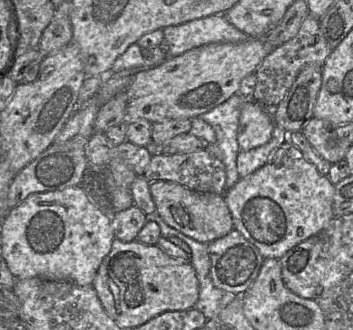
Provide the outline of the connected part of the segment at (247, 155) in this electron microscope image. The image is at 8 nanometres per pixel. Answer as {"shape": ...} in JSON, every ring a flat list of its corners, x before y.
{"shape":[[274,126,271,139,264,145,249,151,240,150,237,156,237,171,240,178,245,177,264,166,271,155,288,140,288,133,279,126]]}

